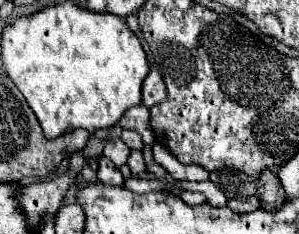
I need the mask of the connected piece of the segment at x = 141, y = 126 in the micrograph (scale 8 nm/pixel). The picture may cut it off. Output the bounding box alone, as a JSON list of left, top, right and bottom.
[119,105,155,145]

